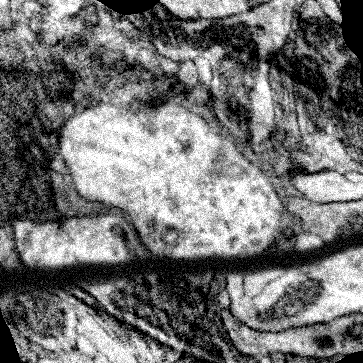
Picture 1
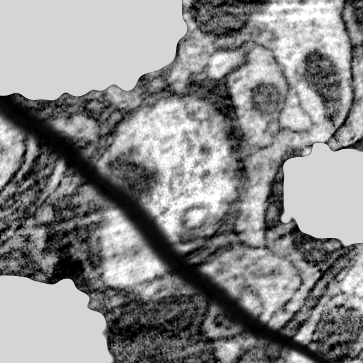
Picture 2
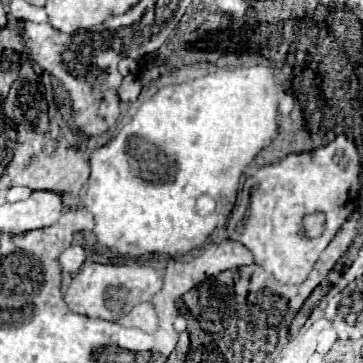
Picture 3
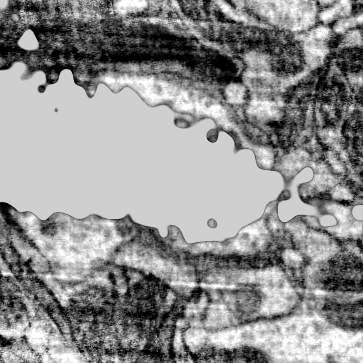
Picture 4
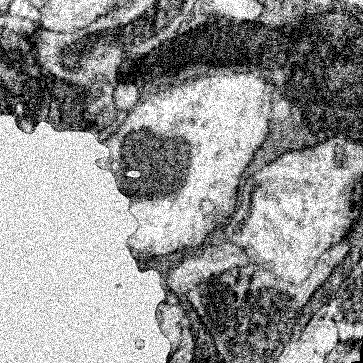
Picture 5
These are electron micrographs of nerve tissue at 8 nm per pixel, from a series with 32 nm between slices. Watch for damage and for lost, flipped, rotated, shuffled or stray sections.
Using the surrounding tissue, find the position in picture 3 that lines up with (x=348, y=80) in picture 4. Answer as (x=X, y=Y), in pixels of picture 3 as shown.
(x=14, y=80)

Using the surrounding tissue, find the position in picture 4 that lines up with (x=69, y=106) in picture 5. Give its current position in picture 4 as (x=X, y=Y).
(x=293, y=106)

